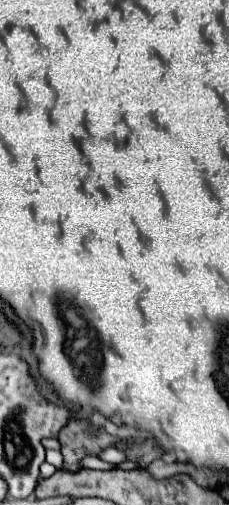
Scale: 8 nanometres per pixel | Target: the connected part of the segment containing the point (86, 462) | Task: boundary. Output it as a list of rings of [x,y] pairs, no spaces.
[[[84,456],[80,460],[80,468],[98,468],[98,470],[112,470],[112,464],[106,464],[102,460],[98,460],[96,456]]]

